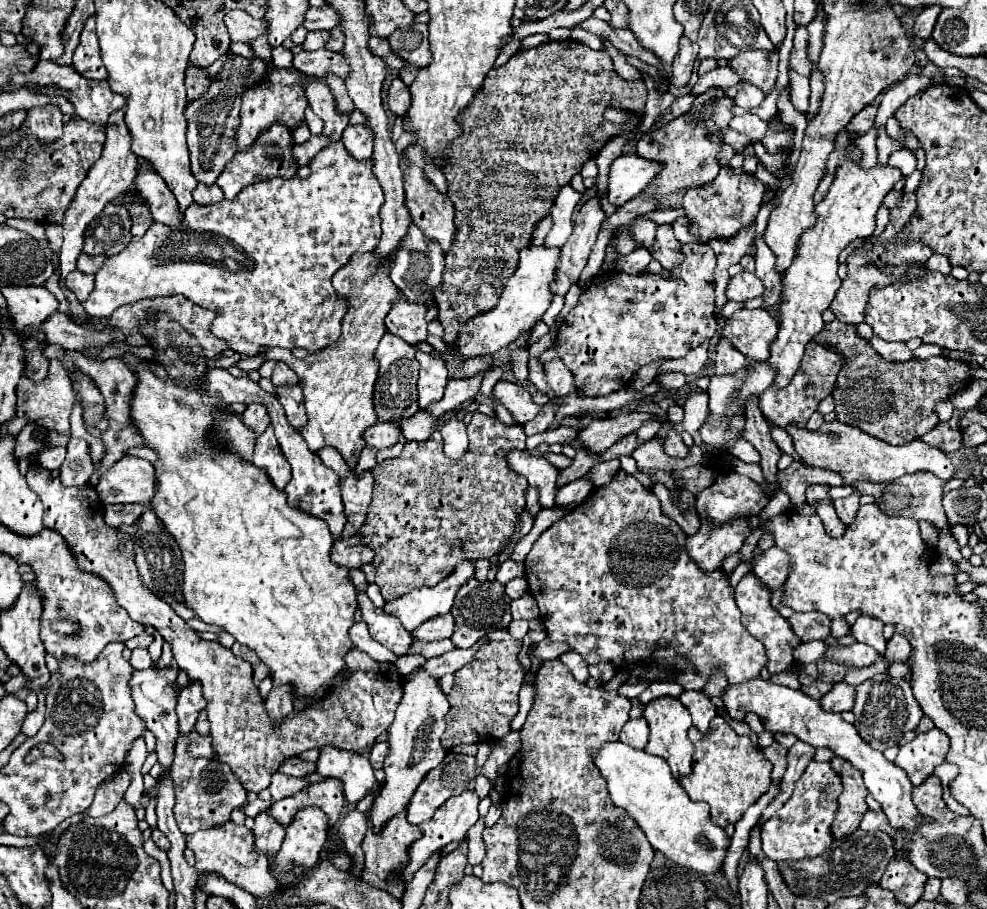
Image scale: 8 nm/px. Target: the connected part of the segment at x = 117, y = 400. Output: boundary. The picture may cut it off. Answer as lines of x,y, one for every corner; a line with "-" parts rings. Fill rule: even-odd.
67,350
63,354
65,360
73,362
79,370
85,370
95,382
97,386
101,388
101,394
105,396
105,404
107,404
107,416
111,418
111,424
107,428
107,432
103,434
103,444
105,444
105,452
103,452
103,458
97,466
97,474
103,476
111,466
113,462
119,462
123,456
127,456
127,450
129,448
135,448
135,446
145,446
145,440
139,432
139,428
133,424
133,418
131,418
131,400
133,400
133,392
137,388
137,374
127,368
119,358
109,358
109,360
93,360
89,356
85,356
83,352
75,352
75,350

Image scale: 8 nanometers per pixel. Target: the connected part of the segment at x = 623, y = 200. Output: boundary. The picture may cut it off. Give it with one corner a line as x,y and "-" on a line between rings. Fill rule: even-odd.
623,154
613,162
609,172
609,186
607,186
607,200
615,206
627,204
639,192
643,192
649,182
663,170
661,162
641,158
639,154

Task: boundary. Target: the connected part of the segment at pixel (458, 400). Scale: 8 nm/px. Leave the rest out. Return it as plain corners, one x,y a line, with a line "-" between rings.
487,372
483,374
475,374
471,378
461,378
461,380
449,380
447,388
445,388
445,396
441,398
441,402
435,402
433,406
429,406
427,410
431,414
439,414
445,416
447,412
455,410
457,406
461,406
463,402
475,398
479,394
479,388
481,388
481,382
483,378
487,376

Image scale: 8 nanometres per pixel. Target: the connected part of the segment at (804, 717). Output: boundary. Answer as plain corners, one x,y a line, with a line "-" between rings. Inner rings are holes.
753,678
749,682
743,682
741,686
729,686
725,690
723,702
727,706
727,712
733,720
743,720
743,716
747,712
755,712
757,716
765,718
765,730
769,732
785,732
785,734
795,734
799,740
821,748
827,746
835,752
835,756
845,758
849,762
853,762
853,766
857,766
859,770
863,770
863,778
865,778
865,786
869,790
869,794
873,794
873,798
877,802
881,802
883,812
889,820
889,826
893,830
905,830
905,832
895,832
895,848
897,848
897,858
907,856
907,850
903,848
905,844
909,844
913,840
913,834
923,826
929,824
931,818
925,818
919,814
917,806
911,800
911,792
913,792
913,784
907,778
905,770
895,766
893,762
885,760
883,752
873,750
867,742
863,742
863,738
857,734
853,724
847,724
841,714
837,712
827,712
823,710
823,706
819,704
817,698
811,698
807,694
803,694
801,690
791,690
773,682
767,682
763,678

